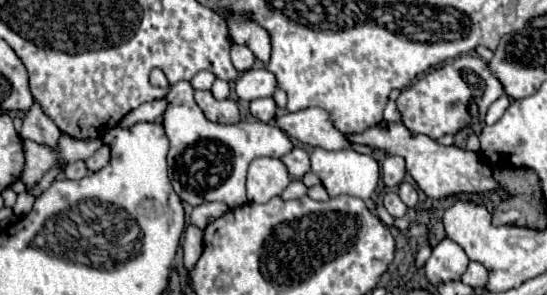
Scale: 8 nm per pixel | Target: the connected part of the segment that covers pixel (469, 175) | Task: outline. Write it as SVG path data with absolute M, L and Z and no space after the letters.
M379 123L363 133L349 133L347 139L351 143L367 145L371 149L385 151L387 155L397 155L405 159L405 169L407 173L415 179L419 189L431 197L431 199L441 199L447 195L455 193L487 193L487 191L499 191L497 183L491 175L491 169L487 163L483 163L479 153L471 153L465 149L459 149L455 145L445 147L439 145L437 141L429 139L427 135L417 135L413 137L409 129L403 123Z

